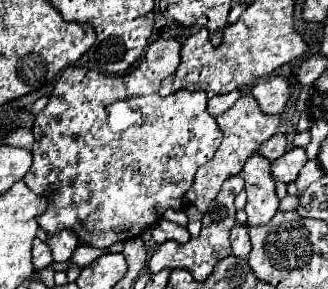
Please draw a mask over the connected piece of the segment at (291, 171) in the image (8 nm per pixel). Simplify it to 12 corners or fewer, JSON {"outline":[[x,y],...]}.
{"outline":[[292,148],[272,162],[274,180],[296,182],[308,162],[304,148]]}

